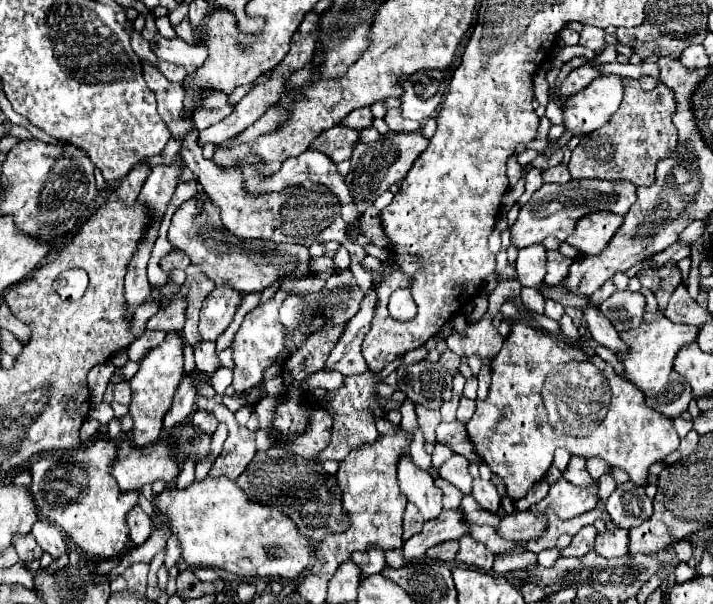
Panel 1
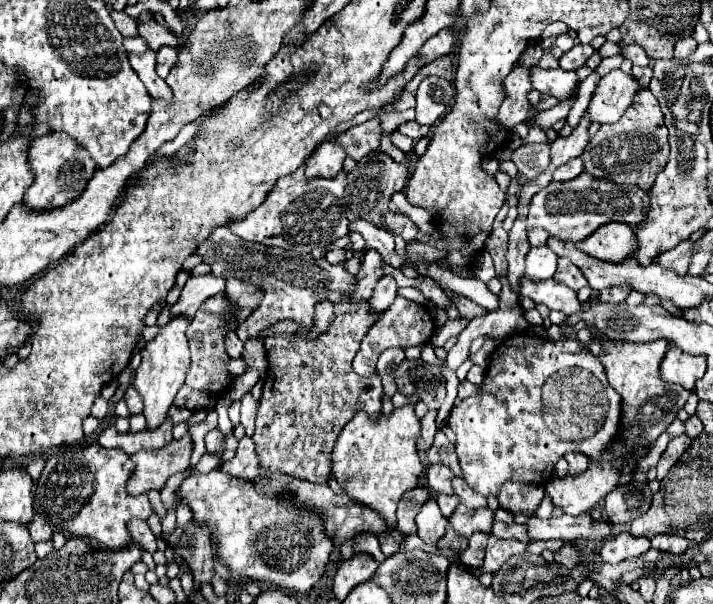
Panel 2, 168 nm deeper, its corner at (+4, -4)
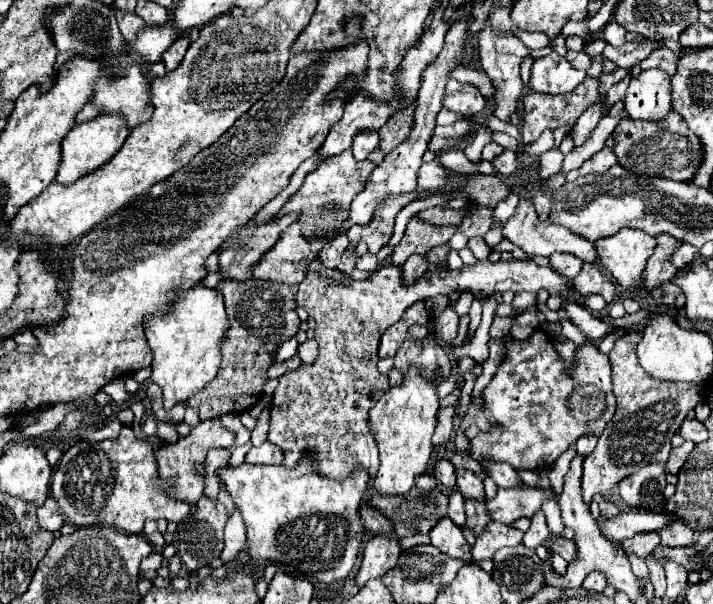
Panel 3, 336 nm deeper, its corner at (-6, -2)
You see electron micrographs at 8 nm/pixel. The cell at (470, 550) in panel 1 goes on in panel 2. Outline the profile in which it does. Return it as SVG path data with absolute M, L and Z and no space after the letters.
M473 533L469 537L469 547L459 555L461 563L471 569L483 569L485 559L485 545L487 545L487 533Z

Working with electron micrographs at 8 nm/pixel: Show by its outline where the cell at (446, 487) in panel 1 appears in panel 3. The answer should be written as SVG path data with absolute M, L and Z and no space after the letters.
M455 491L451 495L451 503L449 503L449 517L459 525L463 527L465 525L465 509L463 509L463 495L459 495L459 491Z

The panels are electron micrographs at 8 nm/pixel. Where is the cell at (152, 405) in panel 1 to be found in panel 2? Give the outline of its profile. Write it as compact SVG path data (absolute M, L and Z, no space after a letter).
M177 317L169 321L165 327L161 327L157 337L145 345L141 353L143 355L141 365L137 367L133 375L133 387L143 397L143 405L145 405L143 417L147 421L149 431L155 431L165 421L167 411L173 405L173 399L185 381L185 375L189 369L189 347L187 347L187 337L185 337L187 325L189 325L189 319Z

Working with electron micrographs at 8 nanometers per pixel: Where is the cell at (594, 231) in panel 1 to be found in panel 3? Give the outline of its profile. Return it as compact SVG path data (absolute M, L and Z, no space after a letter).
M621 229L615 235L609 235L607 239L595 241L595 249L599 255L601 265L613 275L613 279L627 291L643 291L643 271L647 265L647 259L653 255L655 249L655 237L639 231L639 229Z

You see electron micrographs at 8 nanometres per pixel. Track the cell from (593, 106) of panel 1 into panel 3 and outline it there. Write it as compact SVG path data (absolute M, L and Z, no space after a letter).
M659 69L633 77L625 95L625 109L631 119L665 119L673 111L671 77Z

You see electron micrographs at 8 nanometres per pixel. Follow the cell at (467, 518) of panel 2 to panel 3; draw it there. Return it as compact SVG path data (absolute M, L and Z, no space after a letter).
M525 485L525 487L515 487L515 491L499 489L497 495L491 501L487 501L487 507L495 521L509 525L519 517L533 517L541 509L543 501L555 497L557 497L555 491Z

